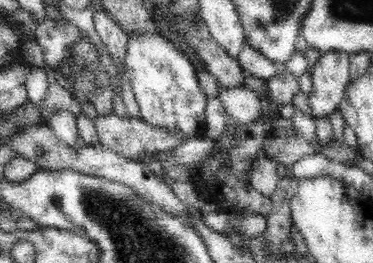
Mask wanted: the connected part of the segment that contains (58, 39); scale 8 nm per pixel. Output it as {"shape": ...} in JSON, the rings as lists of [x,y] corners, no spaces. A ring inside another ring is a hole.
{"shape":[[[46,17],[39,23],[34,39],[41,44],[46,65],[56,69],[64,59],[63,53],[82,40],[82,30],[66,18],[53,21]]]}

